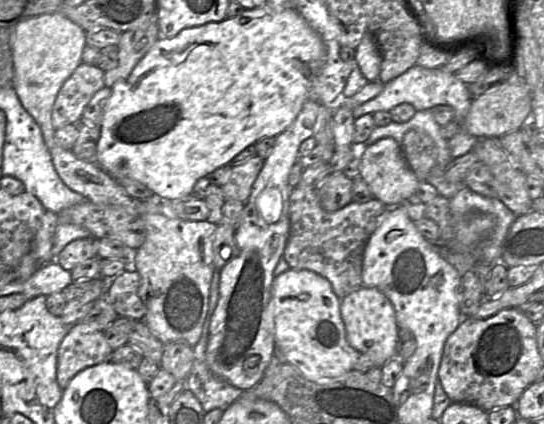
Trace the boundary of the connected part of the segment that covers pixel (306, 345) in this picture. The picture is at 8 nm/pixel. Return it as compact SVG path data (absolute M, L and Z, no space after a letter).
M290 268L275 277L271 286L271 302L275 327L275 343L280 347L288 362L309 381L323 383L350 372L361 353L352 348L346 338L345 325L341 317L340 302L331 283L309 270Z

